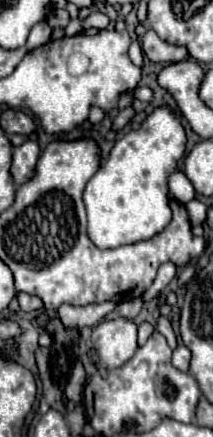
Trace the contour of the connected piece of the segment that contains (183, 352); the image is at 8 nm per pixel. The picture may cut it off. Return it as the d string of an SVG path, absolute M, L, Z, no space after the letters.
M178 345L174 349L174 357L172 357L172 365L180 371L188 371L190 367L190 349L184 347L184 345Z

